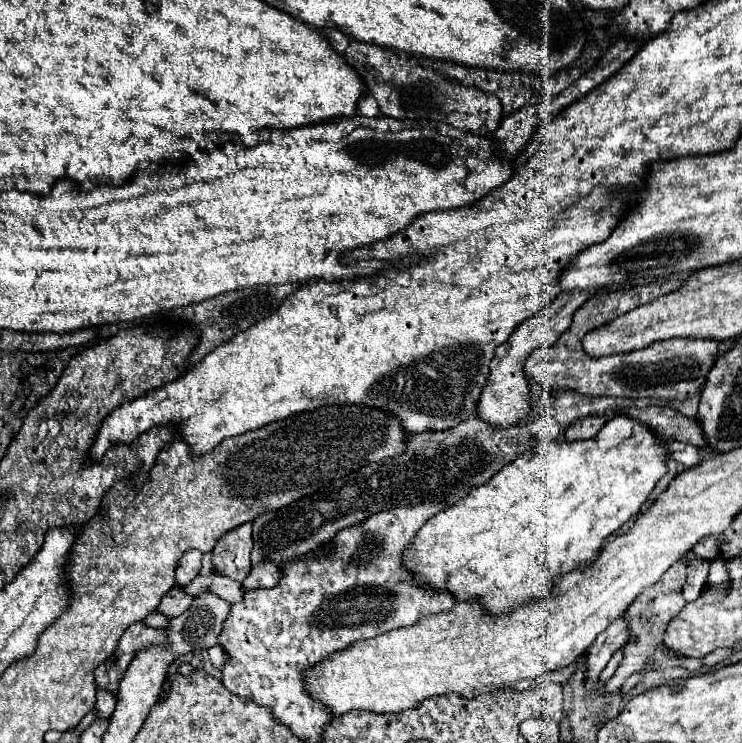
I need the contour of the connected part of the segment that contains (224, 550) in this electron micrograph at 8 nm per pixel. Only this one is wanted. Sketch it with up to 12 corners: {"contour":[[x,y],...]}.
{"contour":[[252,525],[222,537],[212,563],[244,581],[252,569]]}

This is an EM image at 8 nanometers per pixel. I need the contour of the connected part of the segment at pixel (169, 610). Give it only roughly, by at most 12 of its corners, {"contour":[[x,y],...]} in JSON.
{"contour":[[172,587],[158,613],[178,617],[194,603],[194,597]]}

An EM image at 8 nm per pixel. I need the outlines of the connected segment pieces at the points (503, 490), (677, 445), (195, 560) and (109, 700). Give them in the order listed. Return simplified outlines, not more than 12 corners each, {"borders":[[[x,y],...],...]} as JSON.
{"borders":[[[628,415],[430,517],[420,583],[494,615],[598,555],[666,473]],[[674,441],[674,459],[684,467],[700,461],[700,449]],[[184,553],[176,569],[178,585],[188,585],[202,569],[202,553]],[[98,691],[96,719],[110,719],[116,697]]]}

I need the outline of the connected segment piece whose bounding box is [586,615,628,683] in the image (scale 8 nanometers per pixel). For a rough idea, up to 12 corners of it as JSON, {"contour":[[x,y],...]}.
{"contour":[[624,615],[588,649],[588,683],[600,677],[628,637]]}

